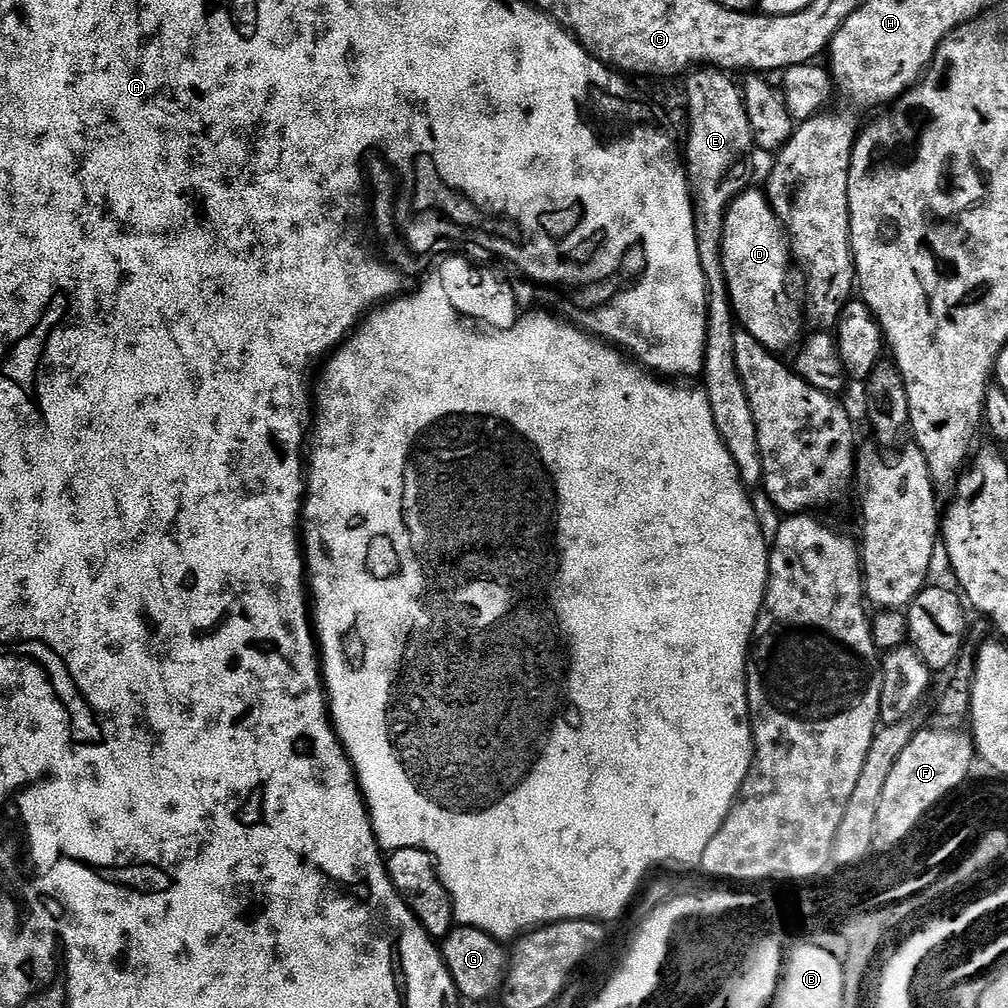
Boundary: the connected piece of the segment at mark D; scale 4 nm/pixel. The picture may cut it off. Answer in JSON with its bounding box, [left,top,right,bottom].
[722,190,806,354]

